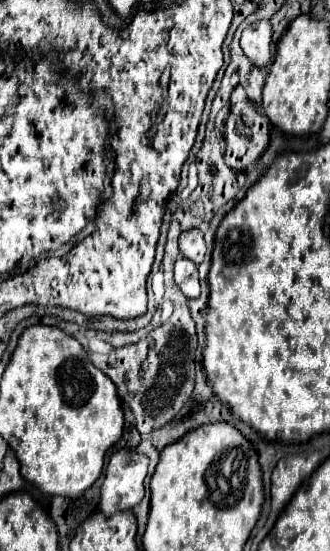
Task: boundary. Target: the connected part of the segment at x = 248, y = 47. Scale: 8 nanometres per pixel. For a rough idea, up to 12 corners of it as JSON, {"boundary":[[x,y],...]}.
{"boundary":[[271,25],[243,29],[241,49],[263,67],[271,61]]}

